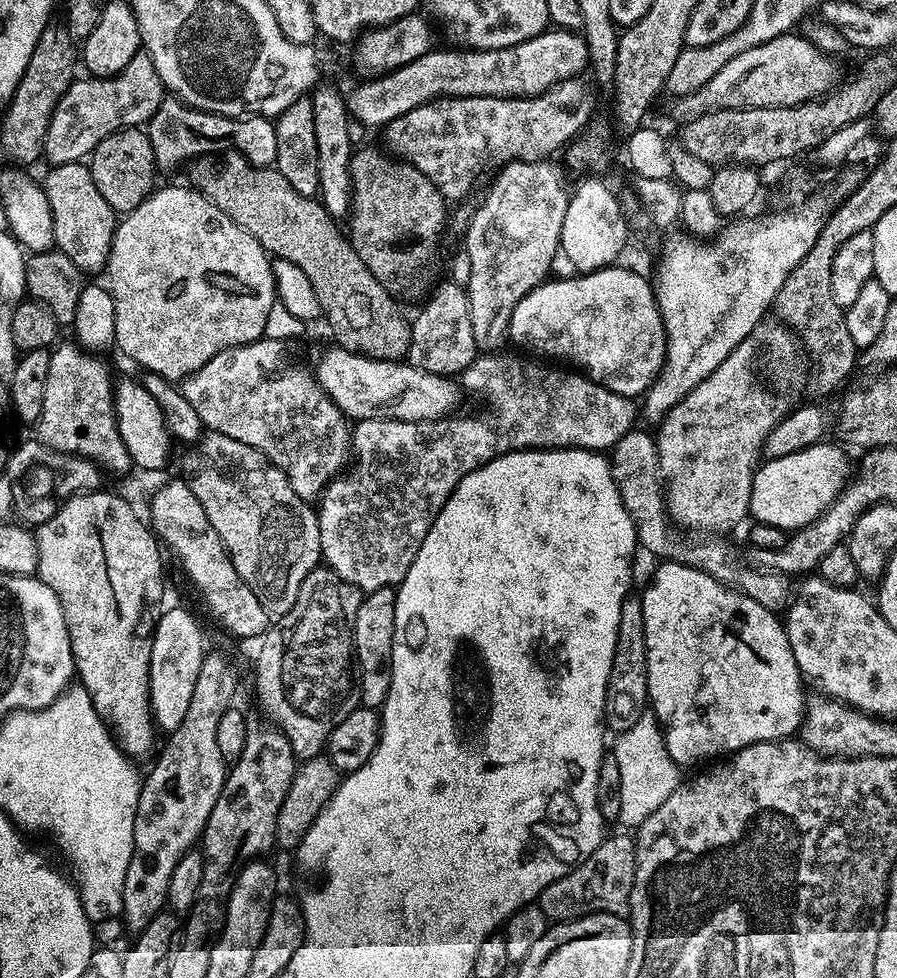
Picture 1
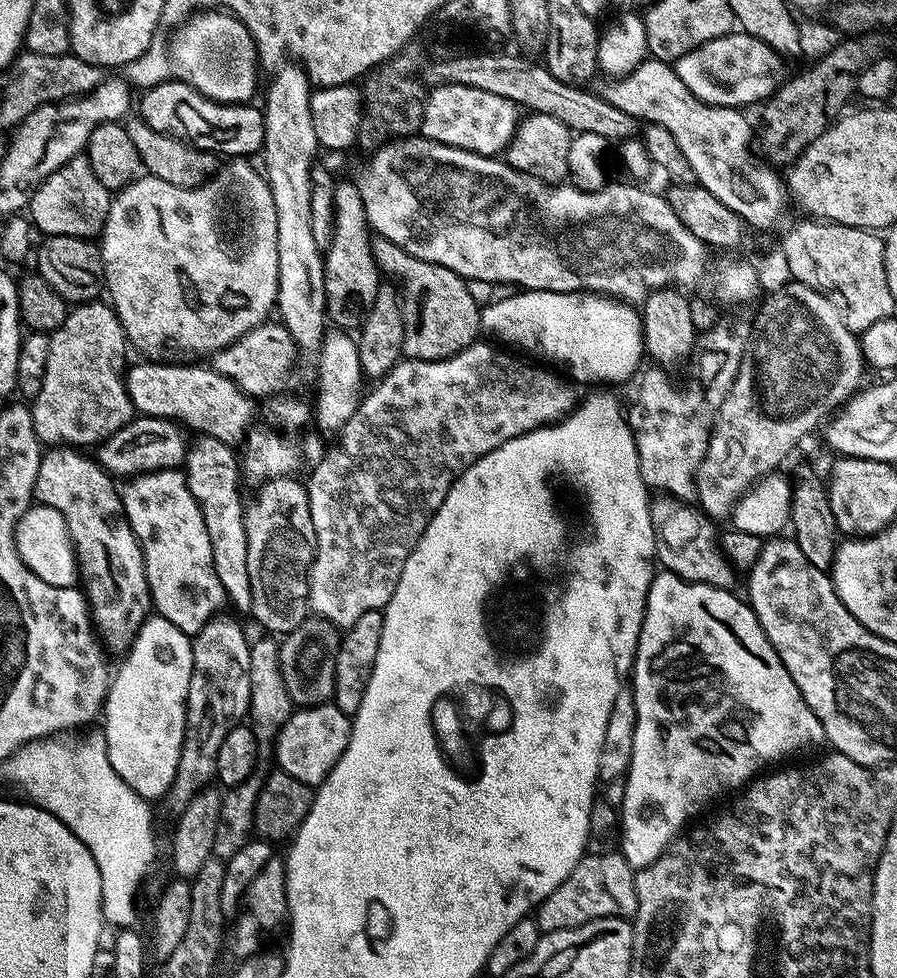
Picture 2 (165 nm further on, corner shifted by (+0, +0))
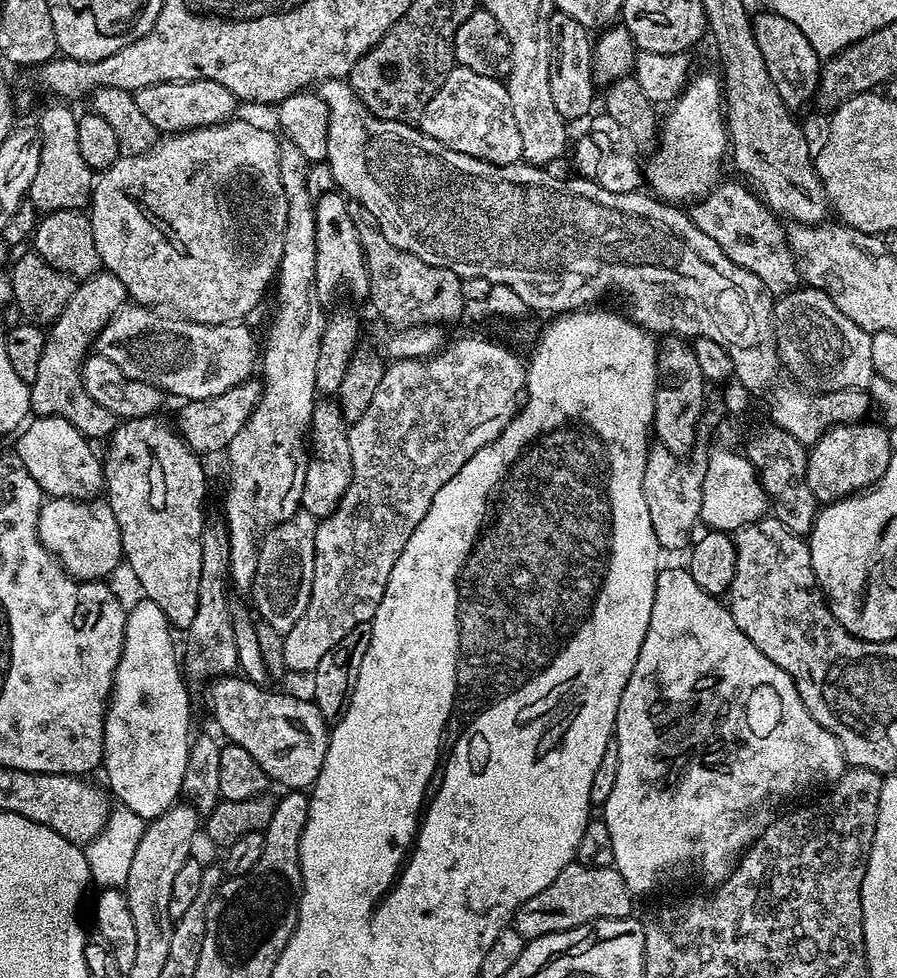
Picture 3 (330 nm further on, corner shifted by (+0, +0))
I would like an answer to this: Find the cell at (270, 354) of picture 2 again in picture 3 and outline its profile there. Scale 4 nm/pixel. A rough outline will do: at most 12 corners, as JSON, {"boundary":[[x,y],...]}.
{"boundary":[[125,303],[95,337],[124,376],[185,401],[253,379],[247,323]]}

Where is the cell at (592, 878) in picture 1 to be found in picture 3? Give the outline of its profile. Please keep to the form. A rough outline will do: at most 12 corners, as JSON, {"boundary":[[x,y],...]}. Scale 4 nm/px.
{"boundary":[[567,864],[518,906],[524,941],[633,915],[615,866]]}

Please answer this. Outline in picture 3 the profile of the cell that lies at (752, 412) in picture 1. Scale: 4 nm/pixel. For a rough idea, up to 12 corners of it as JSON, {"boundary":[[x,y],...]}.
{"boundary":[[825,292],[772,306],[776,355],[805,389],[869,387],[872,333]]}

